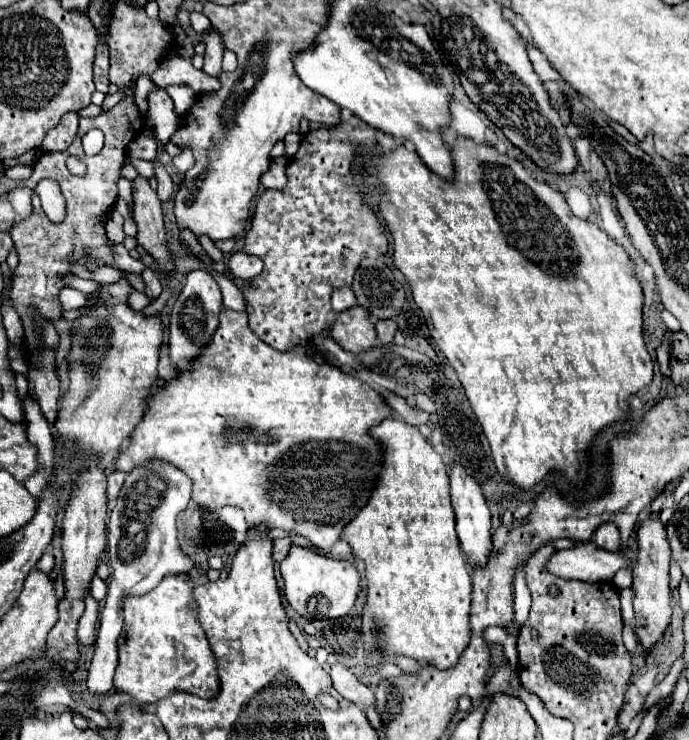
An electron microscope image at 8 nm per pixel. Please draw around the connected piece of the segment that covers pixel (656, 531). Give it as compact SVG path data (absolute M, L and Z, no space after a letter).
M649 514L647 520L643 520L641 526L637 528L637 542L639 542L639 558L637 558L637 566L633 568L633 586L631 586L631 590L635 592L633 598L635 624L637 624L639 642L645 648L653 648L661 640L671 620L671 588L669 588L671 554L665 536L665 524L659 518L653 518Z

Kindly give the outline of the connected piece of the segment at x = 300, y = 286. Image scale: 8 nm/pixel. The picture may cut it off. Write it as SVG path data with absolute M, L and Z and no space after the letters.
M351 116L335 128L313 128L303 140L299 152L287 164L287 188L285 190L265 190L257 202L257 210L247 232L245 252L255 254L265 262L259 276L251 280L251 288L243 290L249 304L249 326L251 330L269 346L277 350L289 350L297 344L305 344L309 336L317 336L323 328L331 326L337 318L331 308L331 292L335 288L351 286L353 274L363 258L379 258L387 252L387 236L379 224L375 212L363 202L361 190L351 178L351 164L355 152L367 148L375 152L375 136L371 128Z

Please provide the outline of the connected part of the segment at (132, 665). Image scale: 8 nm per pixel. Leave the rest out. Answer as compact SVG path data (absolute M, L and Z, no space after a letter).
M187 574L165 576L153 592L141 598L127 598L123 604L125 624L119 636L119 664L115 672L115 690L127 692L137 702L157 702L173 690L185 690L199 698L213 698L219 692L219 678L215 668L213 650L205 638L203 628L199 626L193 602L193 584L187 580Z

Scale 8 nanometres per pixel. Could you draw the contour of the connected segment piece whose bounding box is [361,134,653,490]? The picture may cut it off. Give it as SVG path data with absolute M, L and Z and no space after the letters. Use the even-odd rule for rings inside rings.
M457 134L455 146L449 146L449 150L453 158L451 180L443 180L433 170L429 170L425 162L417 156L417 152L405 144L399 144L389 154L363 156L365 162L363 162L361 180L365 182L367 190L379 196L377 208L393 238L393 264L407 278L413 292L413 300L423 312L433 340L437 342L439 350L445 354L449 364L455 368L465 388L465 394L471 402L471 408L477 420L481 422L483 432L491 444L493 460L499 474L525 490L541 482L543 476L547 476L551 470L561 470L573 484L581 484L585 480L587 450L595 434L607 424L627 418L629 406L625 400L631 394L637 394L641 388L645 388L653 378L653 362L645 348L643 330L641 330L641 306L643 306L641 284L637 282L633 274L633 264L627 252L619 244L615 244L597 224L577 218L569 210L563 194L547 186L545 182L535 180L517 158L509 158L501 154L495 146L487 142L477 144L471 138L465 138L461 134ZM545 216L551 216L553 224L557 222L555 226L557 230L547 224Z

